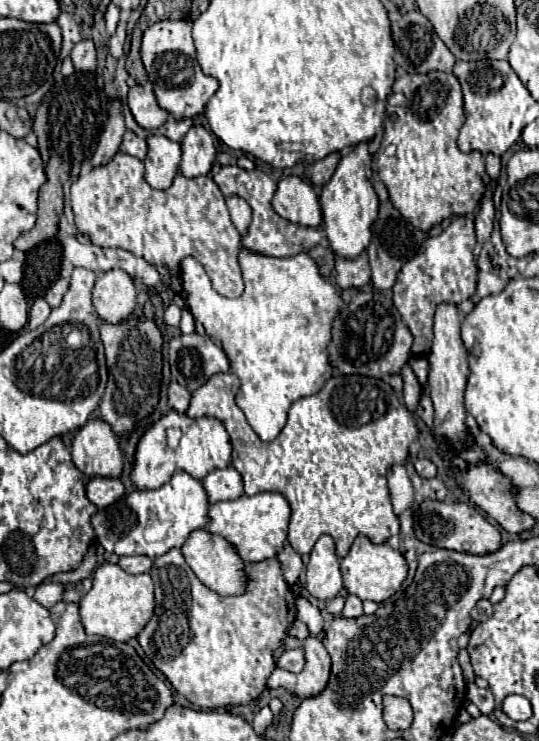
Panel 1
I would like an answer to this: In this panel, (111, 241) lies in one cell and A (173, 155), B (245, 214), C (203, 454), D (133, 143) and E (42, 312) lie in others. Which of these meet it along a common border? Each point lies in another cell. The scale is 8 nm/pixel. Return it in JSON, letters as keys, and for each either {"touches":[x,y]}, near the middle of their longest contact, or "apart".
{"A":{"touches":[154,187]},"B":{"touches":[231,218]},"C":"apart","D":{"touches":[131,155]},"E":"apart"}

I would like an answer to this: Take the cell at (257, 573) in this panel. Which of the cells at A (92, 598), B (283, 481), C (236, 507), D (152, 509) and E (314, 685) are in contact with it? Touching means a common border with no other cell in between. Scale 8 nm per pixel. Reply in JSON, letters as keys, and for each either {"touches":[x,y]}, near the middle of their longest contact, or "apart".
{"A":{"touches":[154,603]},"B":"apart","C":{"touches":[262,559]},"D":{"touches":[167,550]},"E":{"touches":[268,677]}}

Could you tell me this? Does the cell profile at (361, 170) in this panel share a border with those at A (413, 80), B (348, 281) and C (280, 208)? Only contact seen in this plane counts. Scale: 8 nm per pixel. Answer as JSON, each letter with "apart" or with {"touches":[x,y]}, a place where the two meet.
{"A":{"touches":[373,168]},"B":{"touches":[350,259]},"C":{"touches":[321,211]}}

